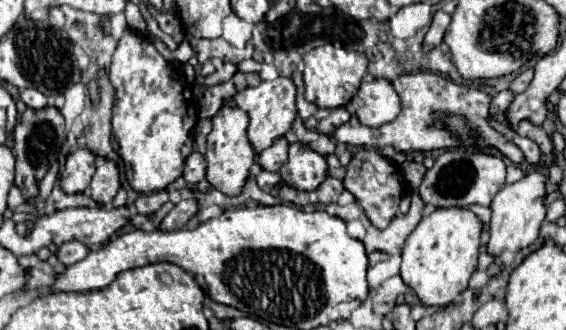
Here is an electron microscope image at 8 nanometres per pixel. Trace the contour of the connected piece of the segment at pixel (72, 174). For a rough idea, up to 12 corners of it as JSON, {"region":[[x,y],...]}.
{"region":[[89,148],[69,154],[61,188],[85,192],[95,174]]}

